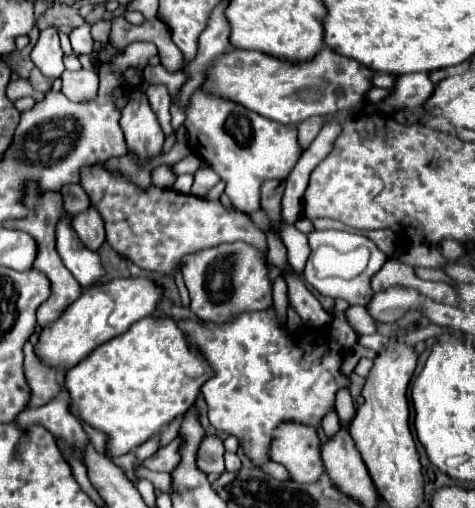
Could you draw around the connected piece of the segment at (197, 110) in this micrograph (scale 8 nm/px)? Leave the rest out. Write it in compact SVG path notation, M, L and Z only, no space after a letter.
M202 86L196 88L190 96L184 126L190 136L190 150L212 164L212 170L226 182L224 192L232 204L246 214L260 208L262 182L268 178L286 178L302 156L296 138L296 126L268 120L236 102L204 92Z

